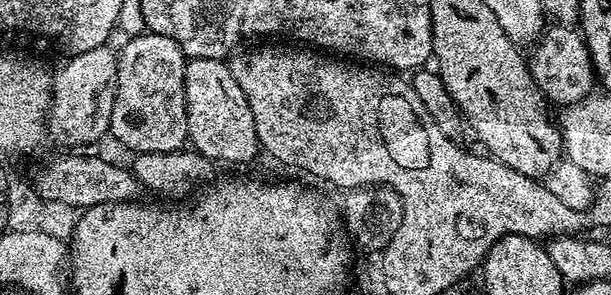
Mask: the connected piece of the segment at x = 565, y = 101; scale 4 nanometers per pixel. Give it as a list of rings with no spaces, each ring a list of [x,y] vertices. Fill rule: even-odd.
[[[559,24],[549,25],[532,49],[534,52],[528,60],[531,76],[549,103],[566,107],[593,93],[592,51],[584,45],[579,29]]]

